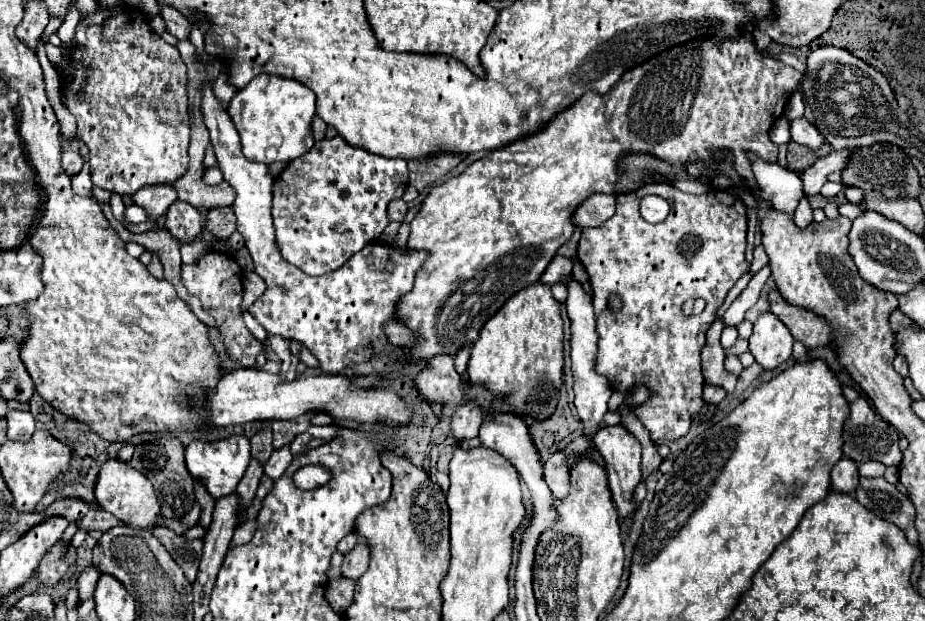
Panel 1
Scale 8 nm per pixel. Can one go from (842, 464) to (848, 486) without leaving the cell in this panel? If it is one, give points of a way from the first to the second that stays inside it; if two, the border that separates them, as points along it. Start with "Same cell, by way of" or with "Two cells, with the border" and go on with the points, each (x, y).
Same cell, by way of (845, 474)

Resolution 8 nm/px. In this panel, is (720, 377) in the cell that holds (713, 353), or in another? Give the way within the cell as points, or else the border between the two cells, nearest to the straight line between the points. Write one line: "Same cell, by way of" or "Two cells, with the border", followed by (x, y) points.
Same cell, by way of (718, 364)

